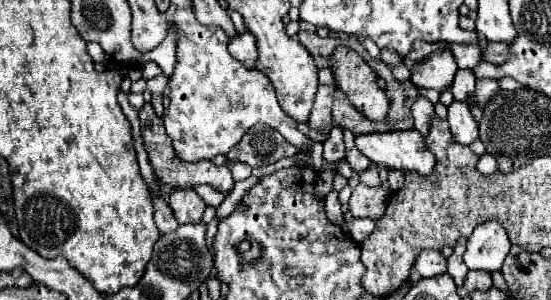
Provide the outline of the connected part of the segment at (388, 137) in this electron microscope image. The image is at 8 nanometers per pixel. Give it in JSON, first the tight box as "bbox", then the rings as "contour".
{"bbox":[355,129,435,175],"contour":[[[417,129],[357,135],[355,145],[365,157],[369,157],[373,163],[385,165],[387,169],[431,175],[435,167],[435,157],[425,147]]]}

